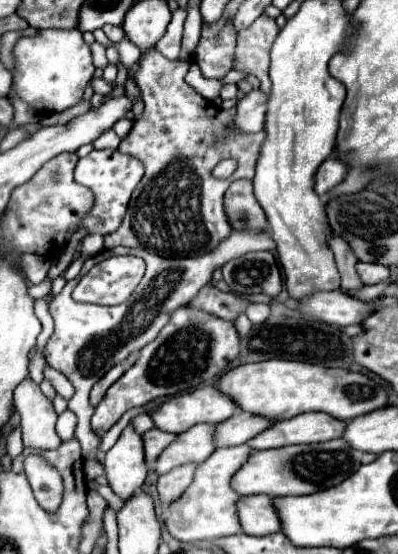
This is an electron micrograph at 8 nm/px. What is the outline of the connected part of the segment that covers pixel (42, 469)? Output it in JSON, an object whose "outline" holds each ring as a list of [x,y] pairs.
{"outline":[[[28,456],[26,458],[26,476],[34,490],[38,504],[44,510],[54,512],[60,506],[63,497],[64,488],[60,474],[52,466],[48,466],[48,462],[44,462],[44,458]]]}

